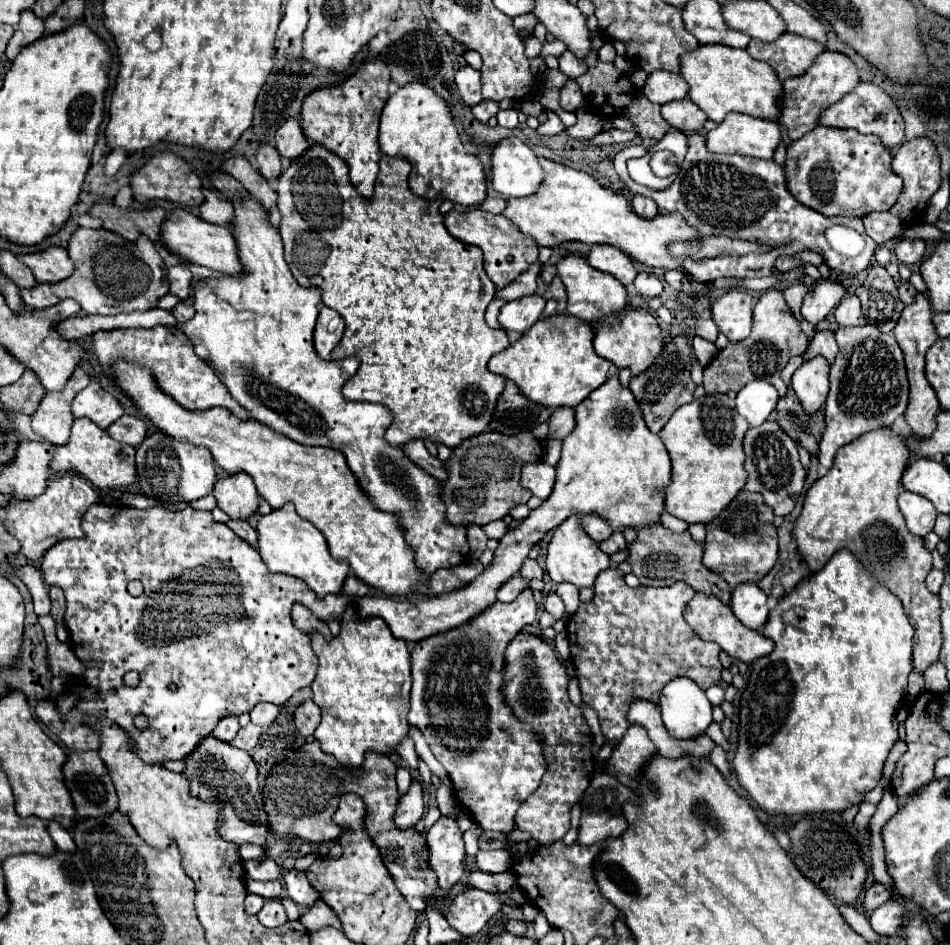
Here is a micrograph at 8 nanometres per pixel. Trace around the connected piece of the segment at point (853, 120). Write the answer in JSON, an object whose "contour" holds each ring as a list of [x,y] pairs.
{"contour":[[[861,82],[859,86],[855,86],[855,90],[851,94],[845,94],[841,98],[841,102],[827,106],[827,110],[823,110],[823,114],[819,114],[819,124],[833,126],[833,128],[853,128],[861,134],[875,134],[881,138],[881,142],[887,150],[893,150],[895,146],[899,146],[905,140],[905,136],[903,136],[905,122],[903,122],[901,112],[897,110],[897,106],[889,98],[889,94],[873,82]]]}

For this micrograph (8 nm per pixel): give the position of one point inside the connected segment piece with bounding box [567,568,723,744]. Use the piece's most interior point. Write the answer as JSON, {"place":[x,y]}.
{"place":[627,643]}

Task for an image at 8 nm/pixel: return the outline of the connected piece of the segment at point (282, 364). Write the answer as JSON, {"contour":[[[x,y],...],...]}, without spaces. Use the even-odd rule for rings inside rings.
{"contour":[[[251,194],[237,196],[233,202],[235,216],[231,222],[231,234],[237,242],[237,254],[243,264],[243,274],[227,276],[221,274],[217,278],[205,278],[193,282],[193,306],[195,316],[187,320],[181,330],[195,346],[195,354],[203,358],[219,376],[219,380],[227,386],[231,396],[249,412],[251,418],[267,424],[275,432],[307,446],[325,446],[333,450],[341,450],[347,458],[349,468],[357,476],[361,488],[369,494],[369,498],[385,512],[393,512],[403,518],[407,544],[415,550],[415,562],[427,574],[443,566],[457,566],[469,558],[467,544],[467,528],[451,526],[445,520],[445,506],[439,498],[439,482],[429,476],[425,470],[417,468],[401,448],[385,442],[383,434],[391,424],[391,412],[381,404],[371,402],[349,402],[343,398],[343,384],[357,372],[359,360],[345,358],[343,364],[339,360],[323,360],[313,348],[313,330],[317,322],[317,306],[321,302],[319,288],[303,288],[295,282],[285,258],[283,258],[283,242],[279,238],[279,230],[269,222],[269,212],[263,210],[263,204]]]}

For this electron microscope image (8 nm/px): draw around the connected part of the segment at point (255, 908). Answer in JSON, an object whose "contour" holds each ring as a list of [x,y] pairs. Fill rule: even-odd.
{"contour":[[[247,894],[247,898],[245,898],[245,910],[249,914],[257,914],[263,908],[263,904],[265,904],[265,900],[259,898],[257,894]]]}

